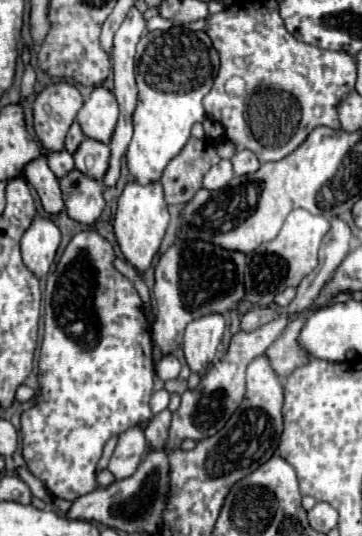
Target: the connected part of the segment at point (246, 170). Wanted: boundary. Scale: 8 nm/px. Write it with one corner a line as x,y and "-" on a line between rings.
249,150
237,152
237,154
231,158
231,162
233,162
233,170
235,170
237,176
253,174
253,172
257,172
257,168
261,166
259,160
257,160
257,156
255,156
253,152
249,152

